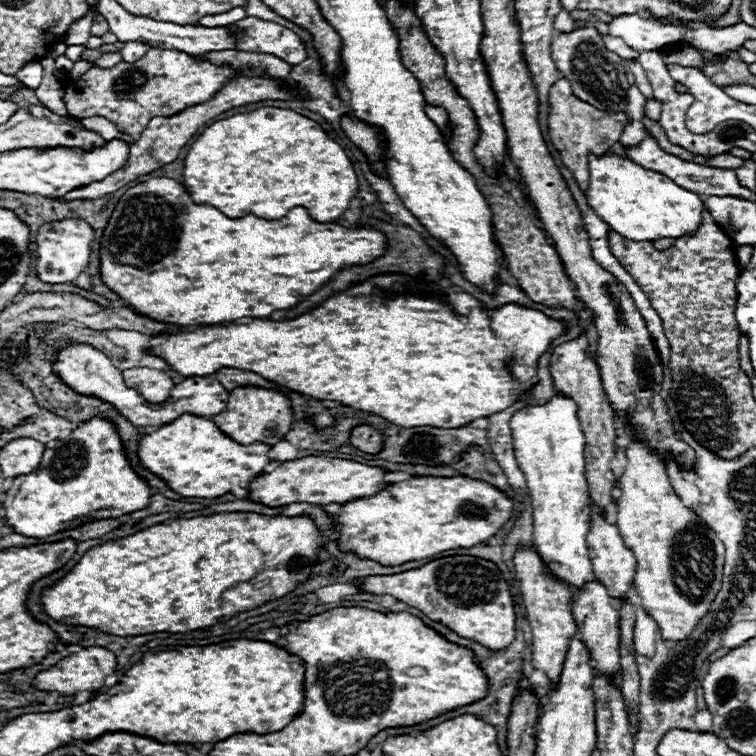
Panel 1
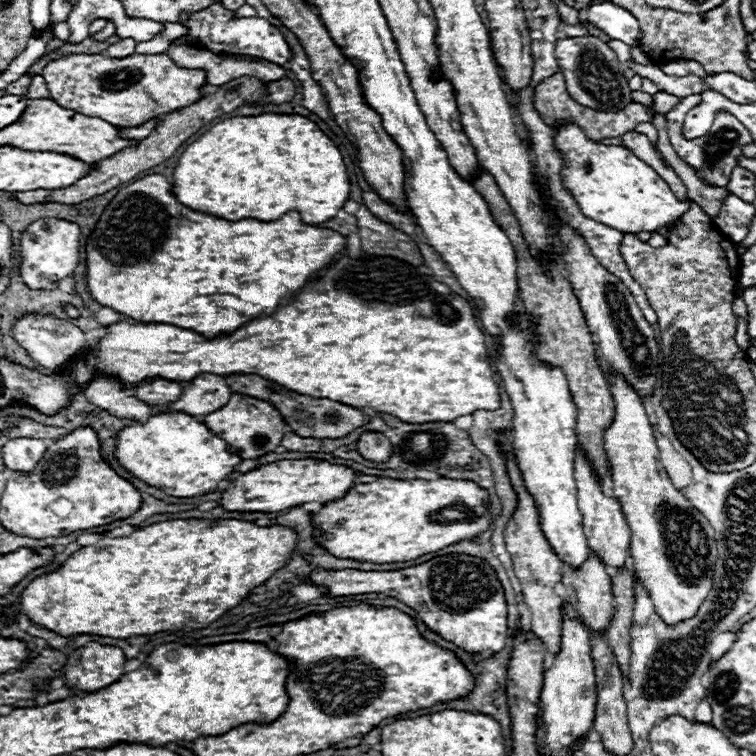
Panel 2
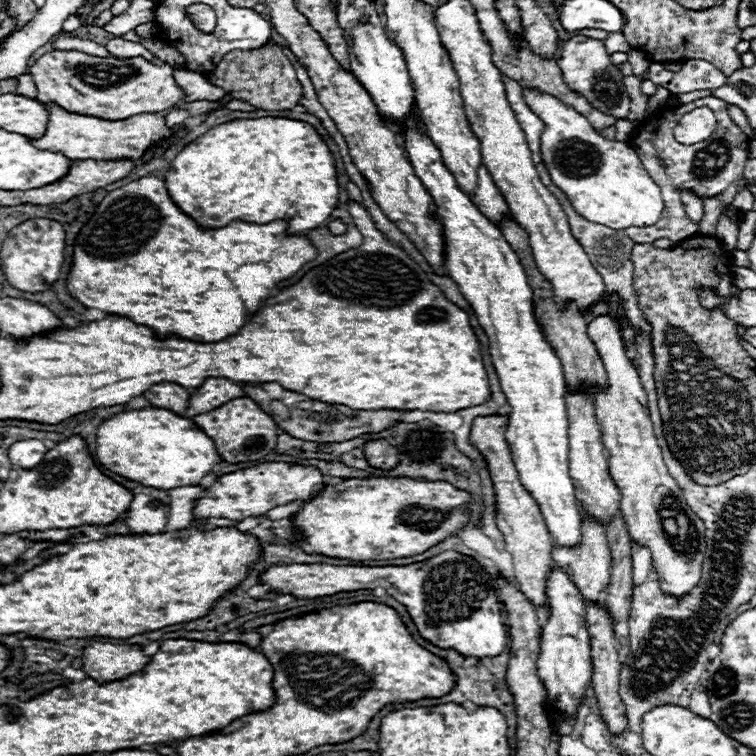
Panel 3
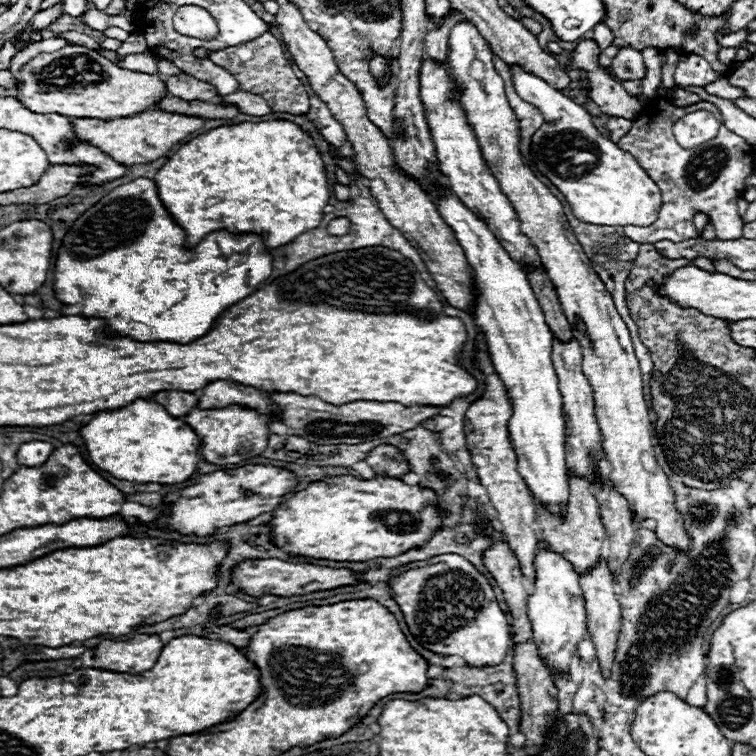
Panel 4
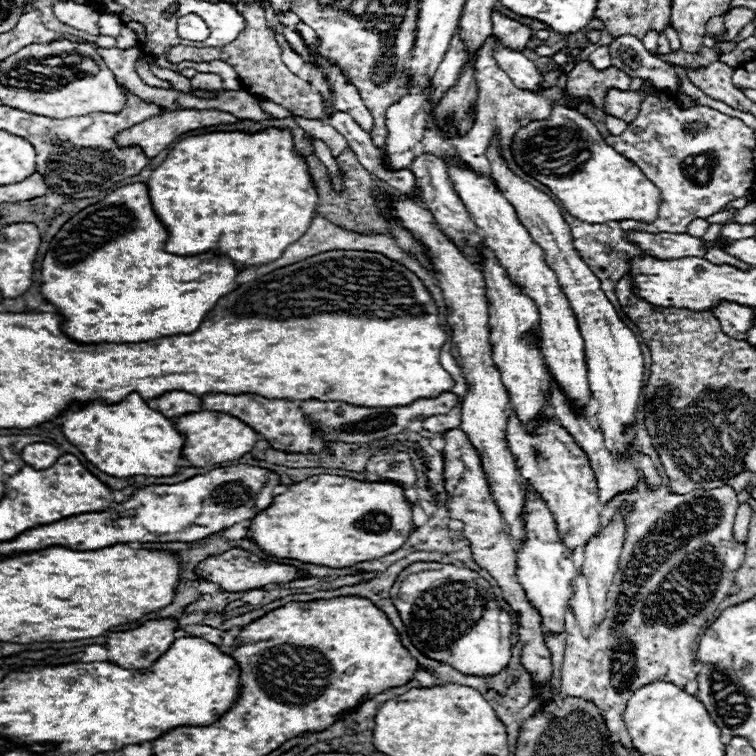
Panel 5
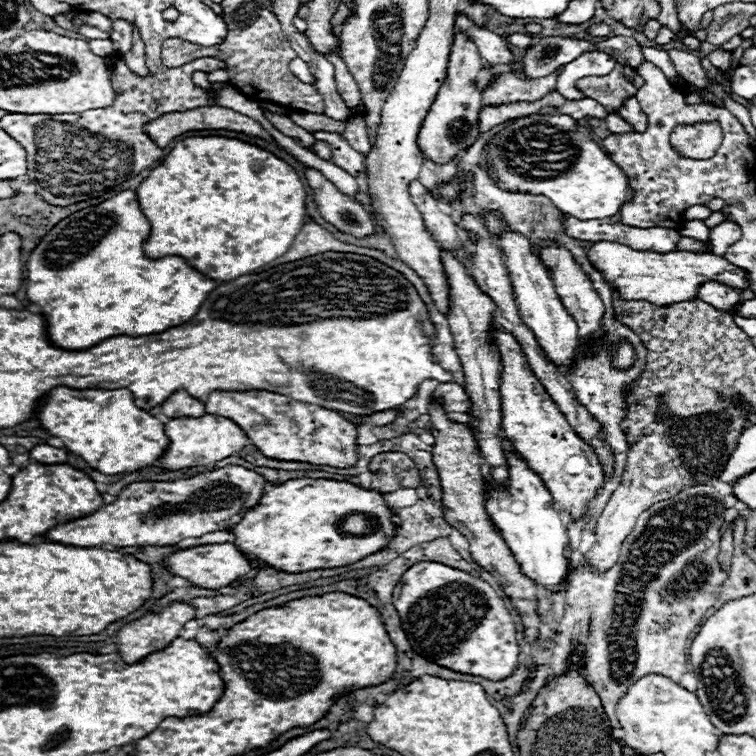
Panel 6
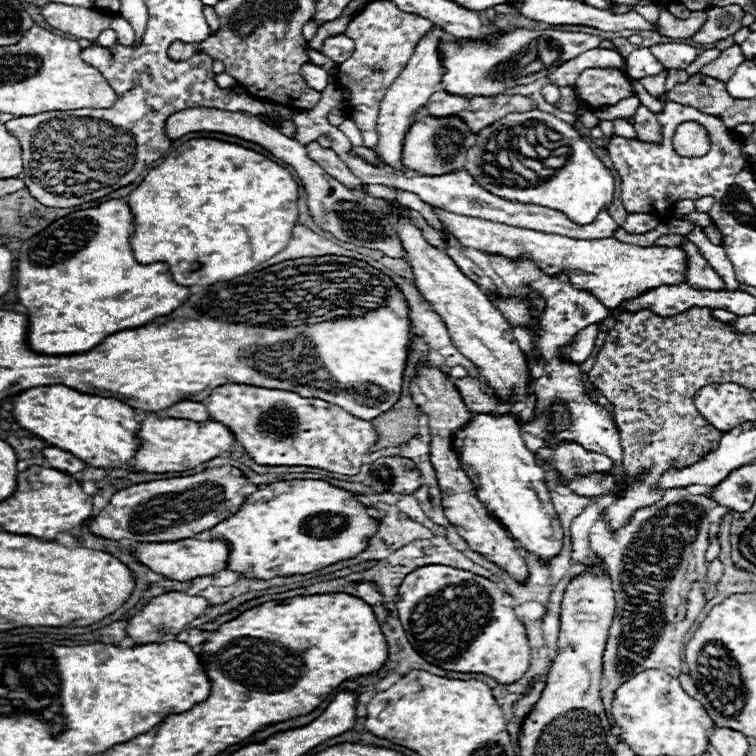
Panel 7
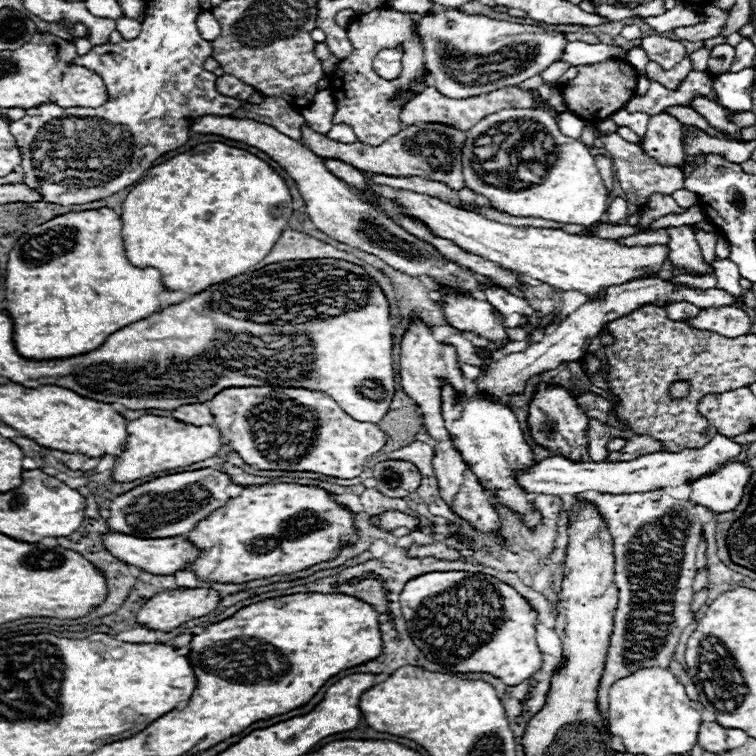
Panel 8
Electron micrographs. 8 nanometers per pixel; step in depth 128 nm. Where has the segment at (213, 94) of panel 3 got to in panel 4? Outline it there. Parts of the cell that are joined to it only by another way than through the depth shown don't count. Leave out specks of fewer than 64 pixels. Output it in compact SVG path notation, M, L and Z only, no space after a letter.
M184 72L174 76L164 76L164 82L168 92L180 96L182 100L214 100L218 96L218 90L212 84L200 82Z

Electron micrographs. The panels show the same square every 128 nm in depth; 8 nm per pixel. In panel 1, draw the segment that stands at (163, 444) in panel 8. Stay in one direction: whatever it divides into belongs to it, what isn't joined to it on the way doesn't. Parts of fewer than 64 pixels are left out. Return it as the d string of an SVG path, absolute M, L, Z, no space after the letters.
M240 386L230 392L226 410L220 412L218 416L212 416L212 420L224 434L228 434L232 440L240 444L264 442L264 444L274 446L292 428L294 412L292 412L290 398L278 390L260 388L260 386Z

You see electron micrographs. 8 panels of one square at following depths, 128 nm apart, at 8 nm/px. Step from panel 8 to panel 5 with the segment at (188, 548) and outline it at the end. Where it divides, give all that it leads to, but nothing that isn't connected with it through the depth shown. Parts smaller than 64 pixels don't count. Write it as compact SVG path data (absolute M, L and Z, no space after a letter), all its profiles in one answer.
M232 548L232 550L224 552L222 556L208 558L206 562L202 562L196 568L196 572L200 576L204 576L206 580L220 584L222 590L226 590L226 592L246 592L246 590L262 588L266 584L288 584L288 582L304 578L304 574L296 566L266 562L266 560L260 560L258 556L254 556L254 554L246 552L246 550L240 550L240 548Z

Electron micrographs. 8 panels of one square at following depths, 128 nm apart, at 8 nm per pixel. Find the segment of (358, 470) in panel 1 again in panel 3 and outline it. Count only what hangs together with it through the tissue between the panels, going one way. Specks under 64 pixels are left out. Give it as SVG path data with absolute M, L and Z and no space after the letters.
M264 462L252 468L244 468L232 474L220 476L212 488L206 490L206 496L196 500L196 508L192 514L196 518L228 518L242 520L248 516L264 516L268 510L276 506L284 506L288 502L306 502L318 492L326 488L324 474L314 466L298 466L288 462Z

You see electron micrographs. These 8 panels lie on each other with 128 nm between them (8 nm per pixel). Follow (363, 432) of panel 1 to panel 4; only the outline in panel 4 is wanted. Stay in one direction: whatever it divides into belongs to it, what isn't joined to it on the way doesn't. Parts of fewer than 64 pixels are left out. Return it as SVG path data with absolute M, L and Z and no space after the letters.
M380 444L372 448L366 456L366 464L378 474L378 476L402 476L408 474L408 462L406 458L388 444Z

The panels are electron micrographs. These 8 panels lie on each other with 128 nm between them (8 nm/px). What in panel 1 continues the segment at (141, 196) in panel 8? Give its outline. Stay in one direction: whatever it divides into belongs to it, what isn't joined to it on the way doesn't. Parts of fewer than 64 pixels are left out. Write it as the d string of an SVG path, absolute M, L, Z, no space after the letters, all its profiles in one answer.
M262 107L236 114L208 126L190 146L184 162L182 184L190 190L196 204L218 208L230 218L254 214L264 220L278 220L294 206L304 206L318 222L334 222L346 210L358 192L358 178L344 150L326 136L318 122L286 108Z

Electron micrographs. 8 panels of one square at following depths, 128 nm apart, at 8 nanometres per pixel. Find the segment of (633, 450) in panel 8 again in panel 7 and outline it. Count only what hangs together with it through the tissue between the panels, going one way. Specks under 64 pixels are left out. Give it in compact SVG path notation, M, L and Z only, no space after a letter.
M574 440L558 444L556 448L542 446L534 454L556 468L556 474L560 474L560 484L564 486L568 486L576 474L586 476L592 472L608 472L612 468L612 460L608 456L590 452Z

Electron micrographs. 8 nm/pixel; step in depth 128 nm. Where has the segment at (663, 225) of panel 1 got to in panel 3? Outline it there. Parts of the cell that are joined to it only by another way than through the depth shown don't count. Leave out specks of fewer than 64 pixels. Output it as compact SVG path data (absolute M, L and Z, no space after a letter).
M524 88L524 100L528 100L528 106L546 124L542 134L542 160L550 178L568 196L580 216L614 230L626 230L630 226L644 228L660 220L664 212L660 186L650 178L630 144L602 138L584 116L554 96Z

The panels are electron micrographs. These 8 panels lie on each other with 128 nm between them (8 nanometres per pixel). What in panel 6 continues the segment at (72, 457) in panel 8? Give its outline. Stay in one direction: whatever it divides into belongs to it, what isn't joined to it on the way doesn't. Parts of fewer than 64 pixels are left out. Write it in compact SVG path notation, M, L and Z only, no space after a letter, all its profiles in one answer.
M38 444L30 450L30 456L38 462L38 464L60 464L60 462L68 462L68 454L62 448L54 448L48 444Z

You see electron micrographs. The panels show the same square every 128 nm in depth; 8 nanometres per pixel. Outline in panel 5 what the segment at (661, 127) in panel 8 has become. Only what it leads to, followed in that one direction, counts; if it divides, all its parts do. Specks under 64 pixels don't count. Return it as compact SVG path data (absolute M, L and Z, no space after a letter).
M644 86L636 92L608 90L608 94L604 96L604 112L630 124L632 120L636 120L638 112L640 112L640 104L642 104L644 98L646 98L646 88Z

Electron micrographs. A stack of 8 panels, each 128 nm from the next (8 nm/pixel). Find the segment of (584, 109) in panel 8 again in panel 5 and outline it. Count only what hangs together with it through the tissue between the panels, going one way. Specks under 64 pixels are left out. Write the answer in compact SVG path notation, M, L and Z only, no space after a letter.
M580 62L568 76L568 82L566 82L566 92L570 96L588 96L592 98L592 102L602 108L604 104L604 94L610 90L610 88L620 88L620 90L628 90L630 86L630 78L610 66L606 70L594 70L590 66L590 62Z

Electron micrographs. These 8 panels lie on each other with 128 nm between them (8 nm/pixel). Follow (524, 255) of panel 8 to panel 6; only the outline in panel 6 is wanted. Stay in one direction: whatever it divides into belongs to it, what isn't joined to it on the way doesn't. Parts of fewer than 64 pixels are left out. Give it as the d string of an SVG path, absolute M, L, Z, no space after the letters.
M594 242L588 250L590 262L604 272L604 276L612 282L612 288L620 290L624 300L646 300L656 306L668 306L676 302L688 302L698 298L698 288L702 282L716 280L734 290L746 290L748 286L748 272L728 264L722 256L714 254L694 254L694 252L670 252L670 254L656 254L656 252L638 252L618 242Z

